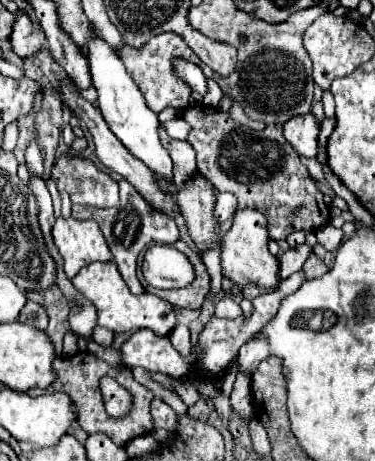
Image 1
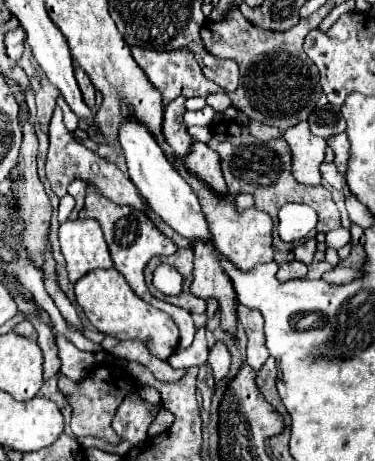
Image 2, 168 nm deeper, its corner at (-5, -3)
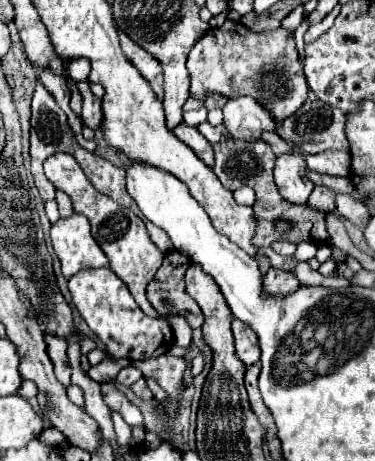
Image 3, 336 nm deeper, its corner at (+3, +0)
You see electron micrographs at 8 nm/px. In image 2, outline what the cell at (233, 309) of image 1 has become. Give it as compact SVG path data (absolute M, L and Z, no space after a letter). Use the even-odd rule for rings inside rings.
M216 343L212 349L210 349L210 357L208 357L208 363L212 367L212 375L214 379L222 379L228 369L230 369L230 353L226 349L224 343Z

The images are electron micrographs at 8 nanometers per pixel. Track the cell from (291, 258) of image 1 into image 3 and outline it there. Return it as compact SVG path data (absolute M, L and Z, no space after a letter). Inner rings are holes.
M270 268L264 276L264 290L268 290L268 294L288 294L298 286L300 286L298 278L288 270Z

